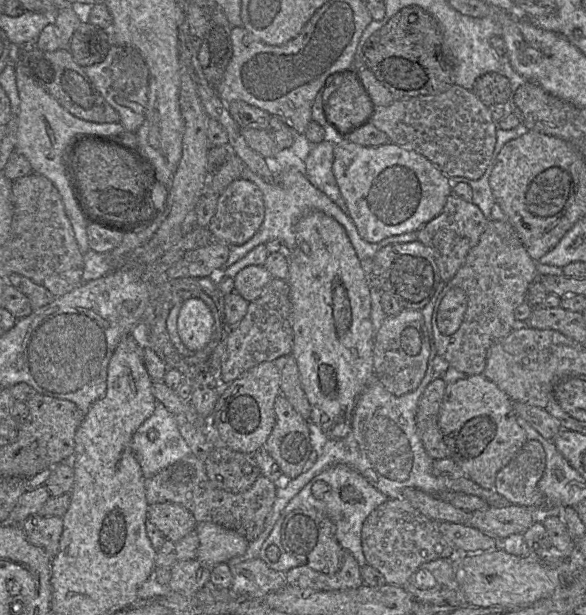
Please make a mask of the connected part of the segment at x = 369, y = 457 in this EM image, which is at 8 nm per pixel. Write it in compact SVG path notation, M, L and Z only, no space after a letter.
M440 281L435 294L420 310L429 337L430 355L426 373L417 389L401 396L395 396L388 392L378 380L373 381L359 396L356 402L353 411L351 430L348 435L342 439L327 439L322 453L317 456L317 460L312 467L295 479L289 480L284 487L276 490L275 501L265 521L263 531L254 541L248 543L248 548L243 555L231 558L225 563L228 567L258 558L263 542L270 534L287 503L299 493L312 478L336 464L346 464L350 466L362 475L373 487L391 499L400 498L400 494L404 488L413 487L433 495L449 491L463 492L467 495L480 497L487 502L489 507L507 507L511 505L504 497L498 494L495 489L484 489L466 477L450 479L435 476L432 473L432 464L434 460L427 454L417 433L415 416L418 401L427 385L434 378L439 377L435 375L433 369L433 361L437 351L434 343L432 316L436 299L443 289L444 284L444 282Z

